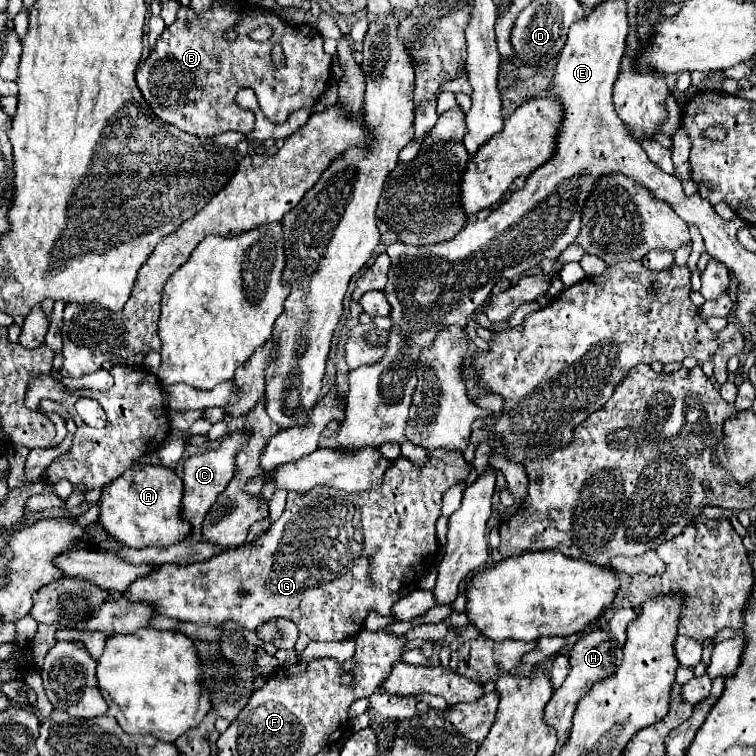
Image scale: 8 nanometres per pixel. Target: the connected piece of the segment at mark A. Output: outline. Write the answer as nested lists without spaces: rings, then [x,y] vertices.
[[[134,463],[126,473],[118,479],[114,479],[100,497],[100,525],[120,543],[144,549],[144,547],[170,547],[174,543],[180,543],[190,535],[192,527],[186,519],[182,519],[182,479],[168,467],[162,465],[146,465],[146,463]]]

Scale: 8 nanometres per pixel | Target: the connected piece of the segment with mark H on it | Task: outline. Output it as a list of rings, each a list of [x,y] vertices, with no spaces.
[[[592,631],[592,633],[584,635],[582,639],[578,639],[578,643],[572,647],[568,659],[570,659],[570,673],[564,679],[564,683],[552,693],[550,701],[544,707],[544,723],[556,729],[560,745],[564,745],[568,741],[568,735],[572,729],[572,717],[574,717],[574,709],[576,709],[578,701],[592,689],[594,683],[598,683],[606,677],[612,677],[616,673],[616,669],[622,663],[622,651],[608,633]]]

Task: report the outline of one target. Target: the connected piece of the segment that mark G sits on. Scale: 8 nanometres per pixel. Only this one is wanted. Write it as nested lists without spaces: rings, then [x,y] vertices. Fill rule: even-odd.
[[[442,449],[428,453],[428,463],[424,467],[418,467],[414,463],[410,463],[408,459],[400,457],[394,461],[394,465],[386,471],[384,483],[374,489],[374,491],[362,491],[362,493],[344,493],[338,489],[332,489],[328,485],[318,485],[312,491],[300,495],[300,493],[288,493],[288,501],[286,501],[286,509],[280,515],[280,519],[276,523],[272,523],[268,527],[268,531],[252,545],[252,547],[236,547],[236,549],[228,549],[226,553],[202,561],[202,563],[188,563],[188,565],[162,565],[158,571],[154,571],[150,577],[144,577],[142,581],[134,581],[134,585],[130,585],[130,589],[126,591],[128,597],[150,597],[150,601],[154,601],[154,605],[158,605],[158,609],[162,609],[162,615],[168,617],[176,617],[180,621],[186,623],[198,623],[198,625],[220,625],[222,621],[238,621],[242,627],[246,629],[256,629],[264,623],[270,623],[274,619],[288,619],[292,623],[296,623],[300,633],[306,633],[312,641],[344,641],[344,639],[352,639],[362,631],[362,625],[368,617],[370,611],[376,611],[378,615],[392,615],[392,607],[394,603],[400,599],[400,589],[406,585],[414,585],[416,581],[420,581],[426,575],[428,569],[428,561],[432,557],[436,557],[438,551],[438,539],[436,539],[436,521],[440,517],[440,509],[442,509],[442,495],[448,487],[452,487],[454,483],[466,479],[470,475],[470,467],[464,461],[464,457],[458,457],[458,453],[442,453]]]

